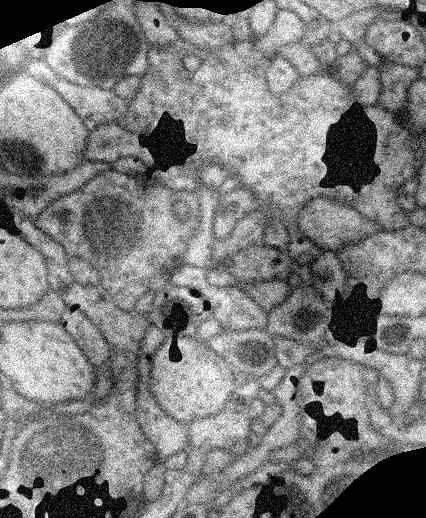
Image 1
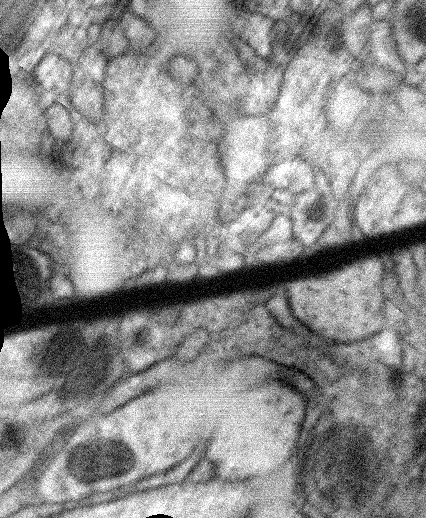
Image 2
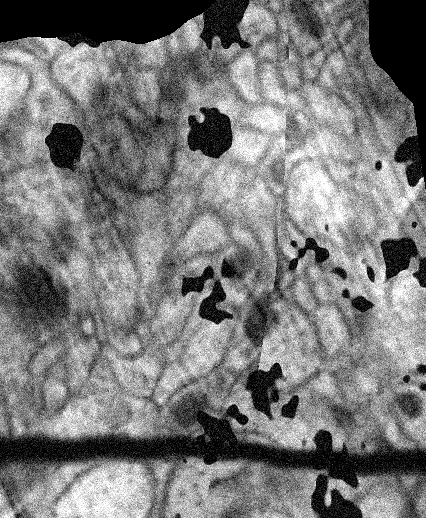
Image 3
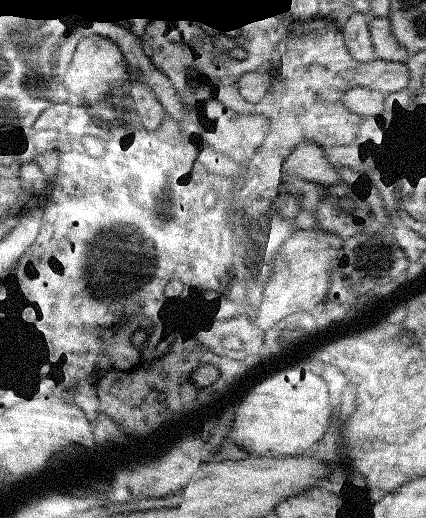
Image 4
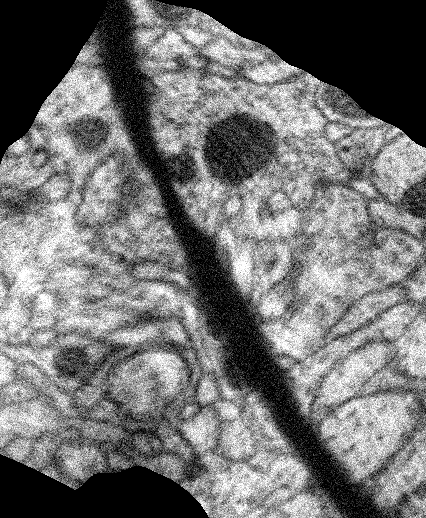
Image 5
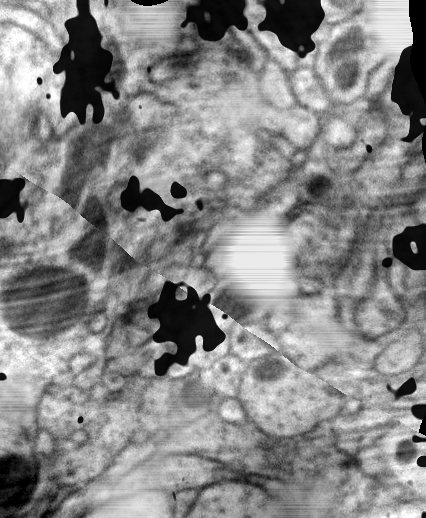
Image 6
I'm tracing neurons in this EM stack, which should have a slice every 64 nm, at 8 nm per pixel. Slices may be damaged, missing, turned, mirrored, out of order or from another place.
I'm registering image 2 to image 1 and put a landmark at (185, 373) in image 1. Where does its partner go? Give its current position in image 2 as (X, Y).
(328, 299)

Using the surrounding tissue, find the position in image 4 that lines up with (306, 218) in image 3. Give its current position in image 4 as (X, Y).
(423, 209)

